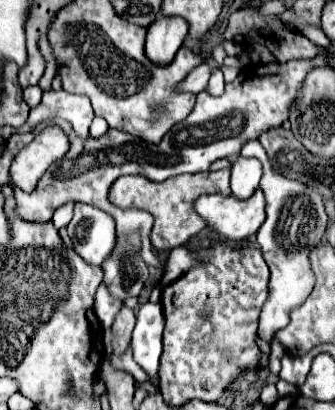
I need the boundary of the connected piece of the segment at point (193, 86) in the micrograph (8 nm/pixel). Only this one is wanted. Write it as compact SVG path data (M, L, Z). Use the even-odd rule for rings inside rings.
M206 63L198 65L196 69L190 71L190 75L188 75L182 83L178 83L178 91L180 91L180 93L186 93L186 91L190 91L190 93L200 93L200 91L204 91L210 73L212 73L212 67L210 67L210 65L206 65Z

